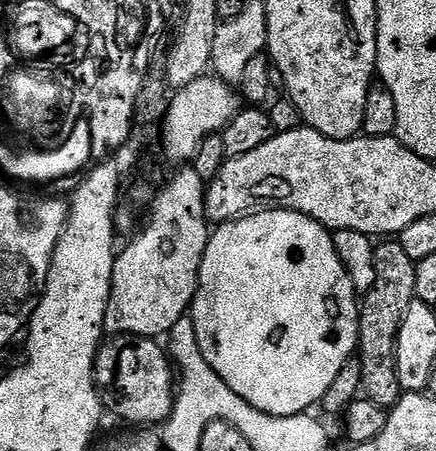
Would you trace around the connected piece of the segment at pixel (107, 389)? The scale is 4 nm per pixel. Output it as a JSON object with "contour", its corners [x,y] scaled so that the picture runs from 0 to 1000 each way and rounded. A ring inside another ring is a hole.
{"contour":[[[328,743],[250,747],[232,763],[213,812],[213,843],[243,914],[261,911],[296,938],[376,940],[397,911],[401,814],[358,749]]]}

